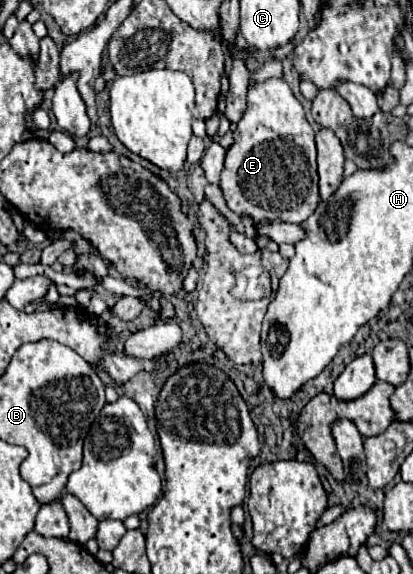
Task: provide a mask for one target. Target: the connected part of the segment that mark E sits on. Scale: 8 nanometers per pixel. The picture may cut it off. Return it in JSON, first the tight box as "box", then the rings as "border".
{"box":[221,78,319,224],"border":[[[269,78],[265,82],[251,82],[247,94],[247,110],[237,122],[233,132],[235,142],[227,150],[225,168],[221,172],[221,190],[227,200],[227,206],[239,216],[251,216],[257,222],[261,220],[283,220],[291,224],[301,224],[311,216],[315,204],[319,202],[317,188],[317,164],[315,164],[315,140],[313,128],[305,118],[301,102],[293,96],[289,84],[283,78]]]}

